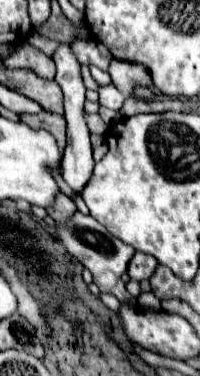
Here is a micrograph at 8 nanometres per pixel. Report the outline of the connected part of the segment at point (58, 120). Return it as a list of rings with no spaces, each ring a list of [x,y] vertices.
[[[43,111],[39,115],[19,115],[21,121],[25,121],[27,125],[33,125],[35,129],[41,127],[41,129],[47,129],[59,143],[59,147],[63,149],[65,147],[65,117],[59,115],[59,113],[49,113],[49,111]]]

